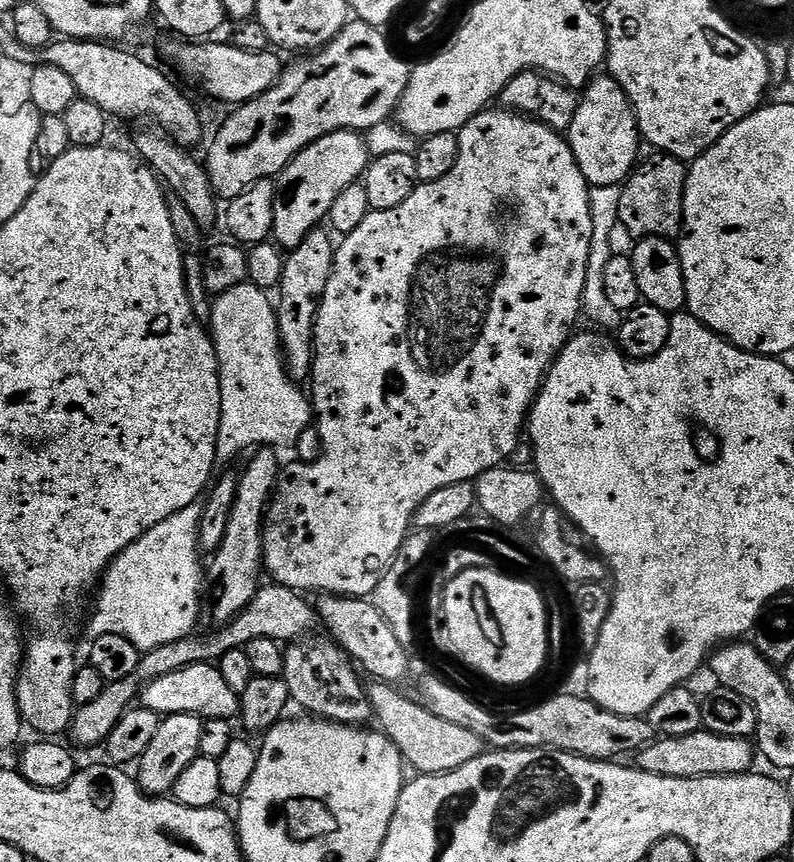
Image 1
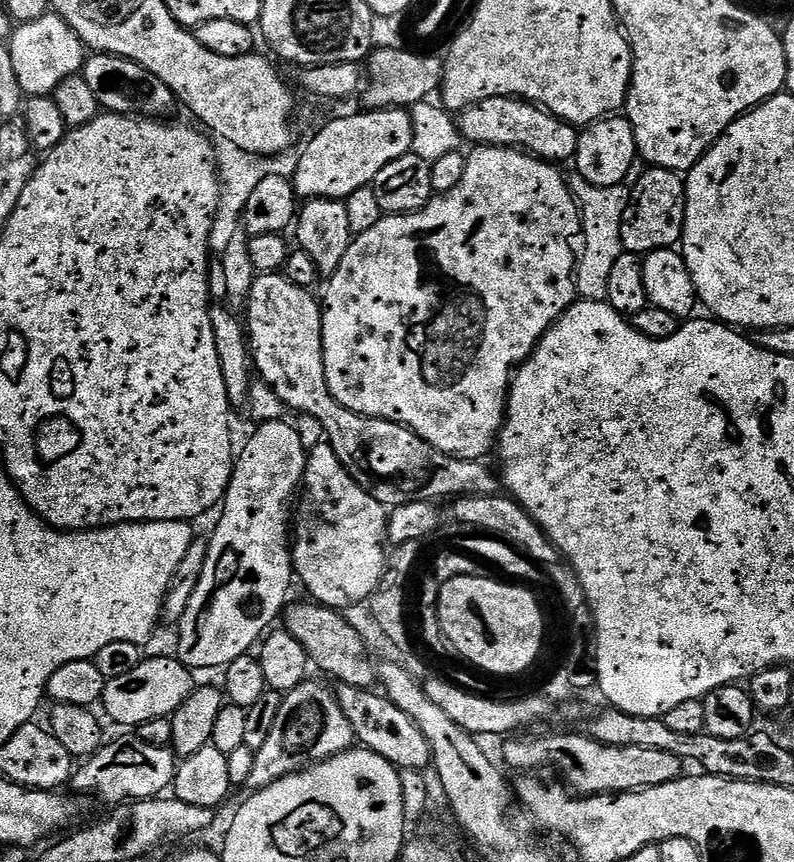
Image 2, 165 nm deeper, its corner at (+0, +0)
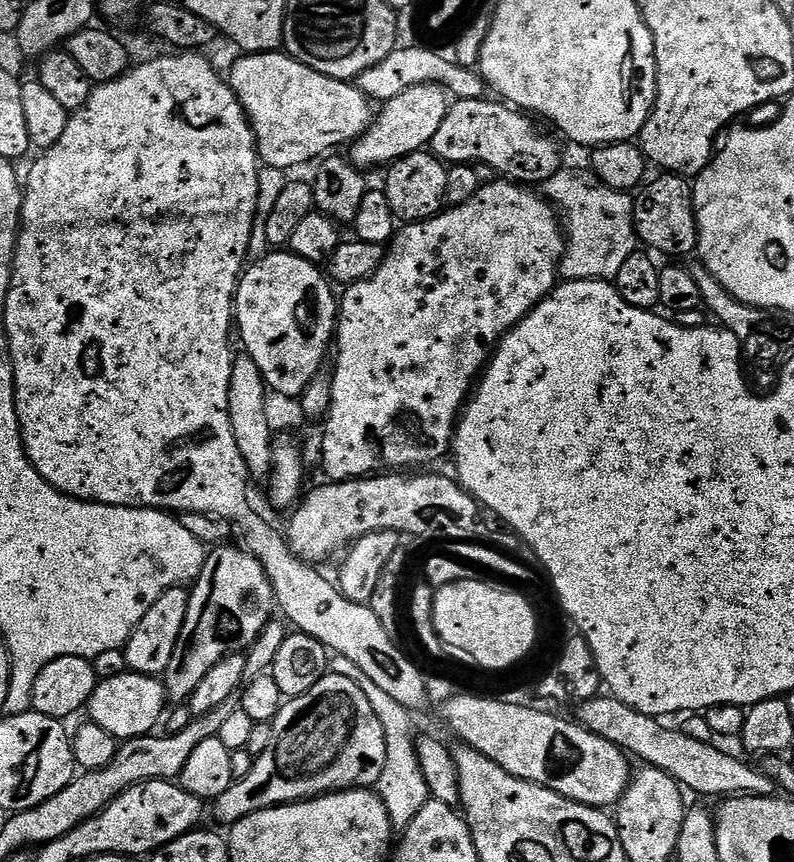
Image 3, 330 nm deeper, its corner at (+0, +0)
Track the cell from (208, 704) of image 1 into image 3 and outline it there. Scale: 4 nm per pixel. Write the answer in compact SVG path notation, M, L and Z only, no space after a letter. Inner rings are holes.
M134 671L123 672L109 680L100 680L94 694L88 699L86 709L91 723L102 726L117 741L137 740L157 731L156 723L161 723L165 715L166 693L163 679L143 676ZM161 715L161 716L160 716Z

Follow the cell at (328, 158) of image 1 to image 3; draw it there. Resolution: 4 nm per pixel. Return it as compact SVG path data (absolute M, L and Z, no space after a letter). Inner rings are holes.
M423 84L406 90L406 94L398 94L398 98L387 101L373 124L364 131L351 145L350 159L357 168L369 170L379 164L391 165L403 156L427 149L432 143L434 134L438 134L438 126L442 126L442 118L446 118L450 107L450 96L439 84Z

